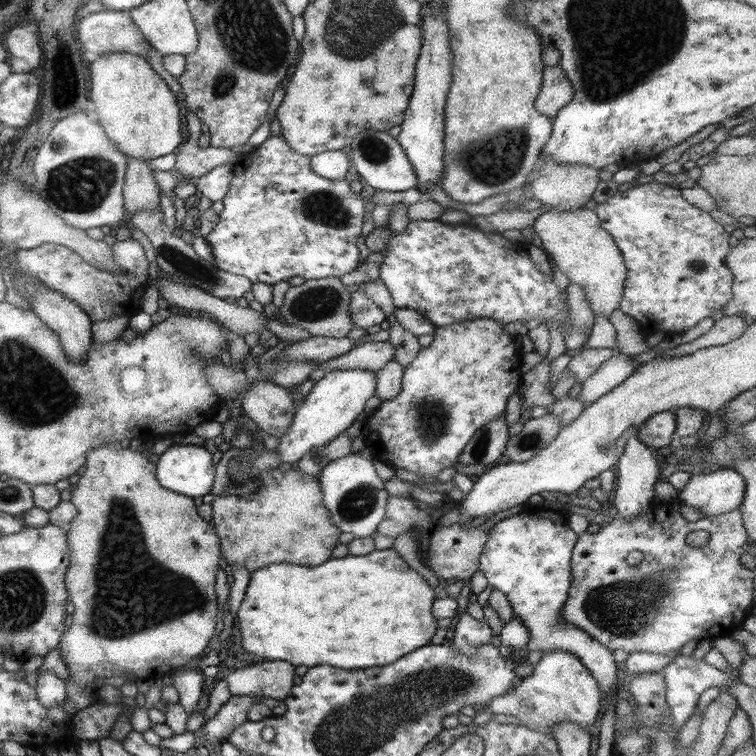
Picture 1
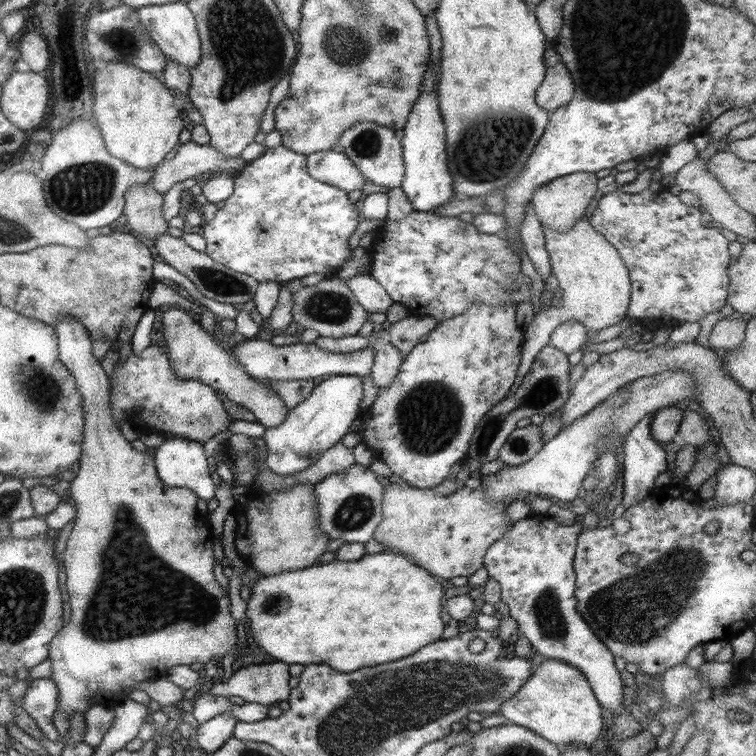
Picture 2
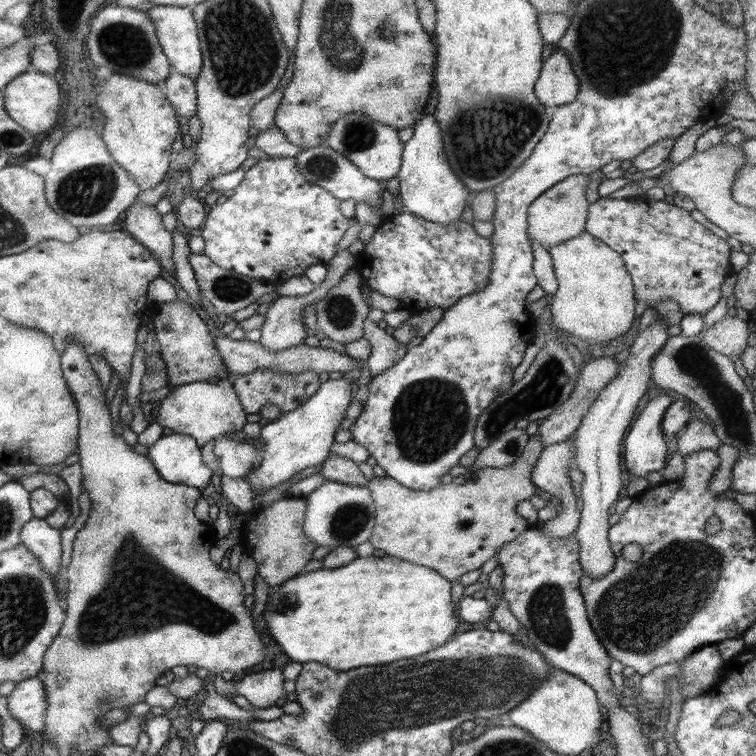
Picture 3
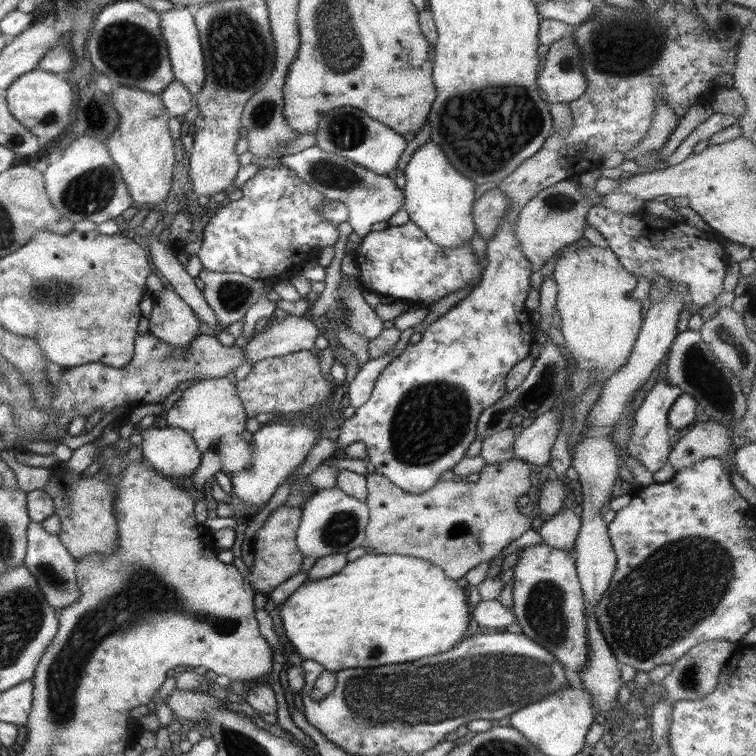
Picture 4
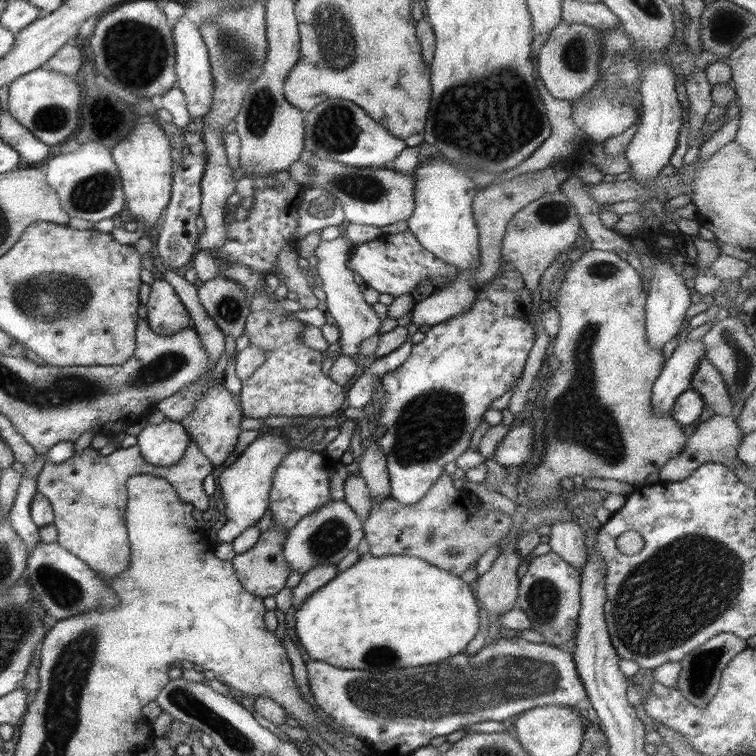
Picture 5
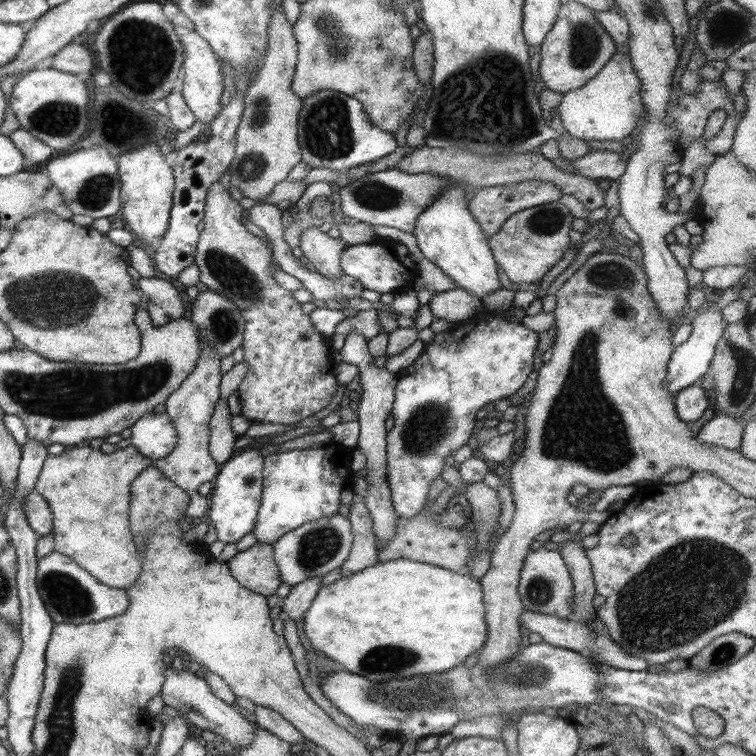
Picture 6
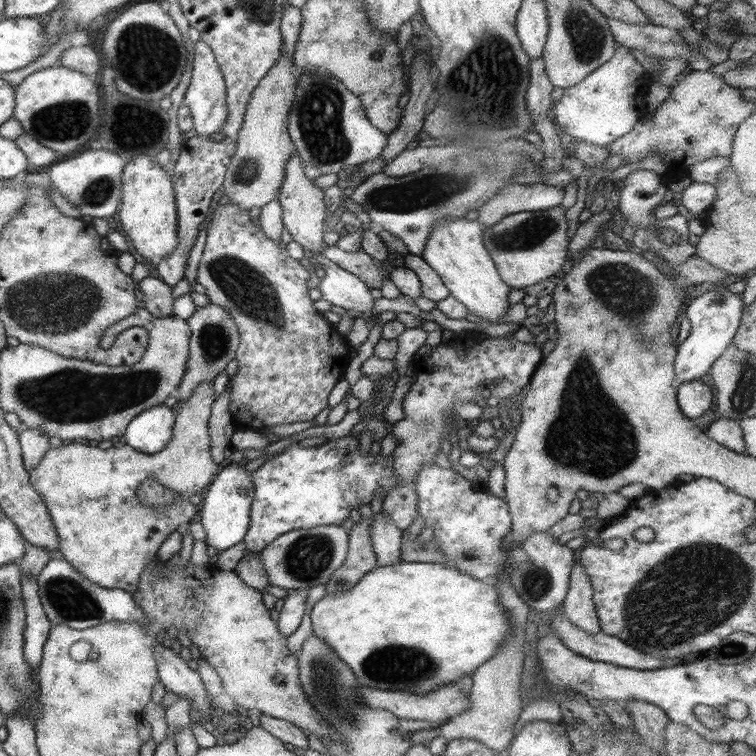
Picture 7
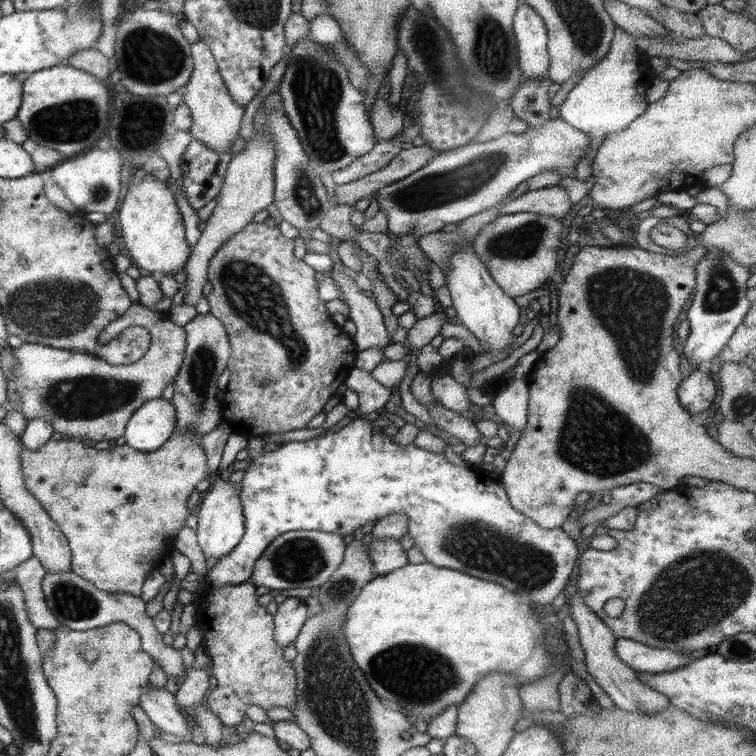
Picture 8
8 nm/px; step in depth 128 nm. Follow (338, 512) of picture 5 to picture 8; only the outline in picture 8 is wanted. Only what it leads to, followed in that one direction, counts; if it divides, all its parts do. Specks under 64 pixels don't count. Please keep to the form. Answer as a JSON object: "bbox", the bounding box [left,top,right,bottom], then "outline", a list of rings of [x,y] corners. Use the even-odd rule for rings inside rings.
{"bbox":[246,530,345,590],"outline":[[[295,530],[284,532],[264,548],[255,561],[251,576],[246,582],[254,587],[265,586],[273,590],[289,588],[318,588],[341,564],[345,544],[342,537],[333,532],[319,530]]]}

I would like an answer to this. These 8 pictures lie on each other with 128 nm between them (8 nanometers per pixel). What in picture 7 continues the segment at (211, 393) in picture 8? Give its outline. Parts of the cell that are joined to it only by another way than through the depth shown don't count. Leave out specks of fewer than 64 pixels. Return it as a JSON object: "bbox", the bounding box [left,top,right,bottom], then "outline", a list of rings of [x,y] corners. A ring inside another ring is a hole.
{"bbox":[174,302,240,403],"outline":[[[208,302],[203,307],[196,307],[195,312],[187,318],[186,324],[190,331],[188,360],[185,364],[182,381],[174,392],[177,402],[181,403],[191,397],[198,385],[211,383],[214,377],[226,368],[227,363],[234,359],[240,342],[232,319],[221,306],[217,306],[213,302]]]}

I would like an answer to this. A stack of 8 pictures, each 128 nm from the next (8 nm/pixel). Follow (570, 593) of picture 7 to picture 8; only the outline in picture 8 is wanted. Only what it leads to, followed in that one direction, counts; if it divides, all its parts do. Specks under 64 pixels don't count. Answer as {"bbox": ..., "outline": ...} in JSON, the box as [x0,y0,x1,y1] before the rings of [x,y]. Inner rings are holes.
{"bbox":[568,594,669,713],"outline":[[[573,594],[569,602],[570,612],[568,614],[577,628],[580,646],[584,652],[585,668],[597,686],[611,699],[614,706],[625,711],[638,713],[653,713],[657,709],[669,706],[669,699],[665,695],[641,683],[635,677],[635,671],[615,655],[615,640],[617,638],[599,617],[582,604],[579,594]]]}

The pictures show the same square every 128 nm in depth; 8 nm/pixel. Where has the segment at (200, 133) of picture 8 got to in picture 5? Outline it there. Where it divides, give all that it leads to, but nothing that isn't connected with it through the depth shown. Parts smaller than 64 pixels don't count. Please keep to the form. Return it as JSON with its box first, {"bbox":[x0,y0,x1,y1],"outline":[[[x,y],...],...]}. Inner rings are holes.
{"bbox":[171,14,213,117],"outline":[[[183,14],[171,28],[171,39],[175,49],[175,76],[177,86],[183,92],[186,109],[190,117],[203,117],[209,112],[211,106],[211,94],[213,94],[213,79],[209,70],[207,49],[201,38],[199,28]]]}

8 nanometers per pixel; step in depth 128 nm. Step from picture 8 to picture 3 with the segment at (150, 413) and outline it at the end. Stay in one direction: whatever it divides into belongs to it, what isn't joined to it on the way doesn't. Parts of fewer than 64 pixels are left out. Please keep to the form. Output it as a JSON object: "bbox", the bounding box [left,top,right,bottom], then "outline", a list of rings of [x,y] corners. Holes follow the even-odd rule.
{"bbox":[146,433,213,490],"outline":[[[163,433],[148,447],[146,456],[157,475],[171,484],[203,490],[213,474],[201,461],[201,449],[195,439],[181,433]]]}

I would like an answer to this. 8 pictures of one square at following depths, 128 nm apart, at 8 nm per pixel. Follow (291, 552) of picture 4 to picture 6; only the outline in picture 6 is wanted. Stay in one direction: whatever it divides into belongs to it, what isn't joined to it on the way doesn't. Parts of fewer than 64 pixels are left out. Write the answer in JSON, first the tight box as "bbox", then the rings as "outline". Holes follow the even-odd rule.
{"bbox":[227,543,281,597],"outline":[[[273,543],[259,544],[235,553],[227,562],[231,576],[251,592],[267,597],[274,594],[281,578],[273,560]]]}

